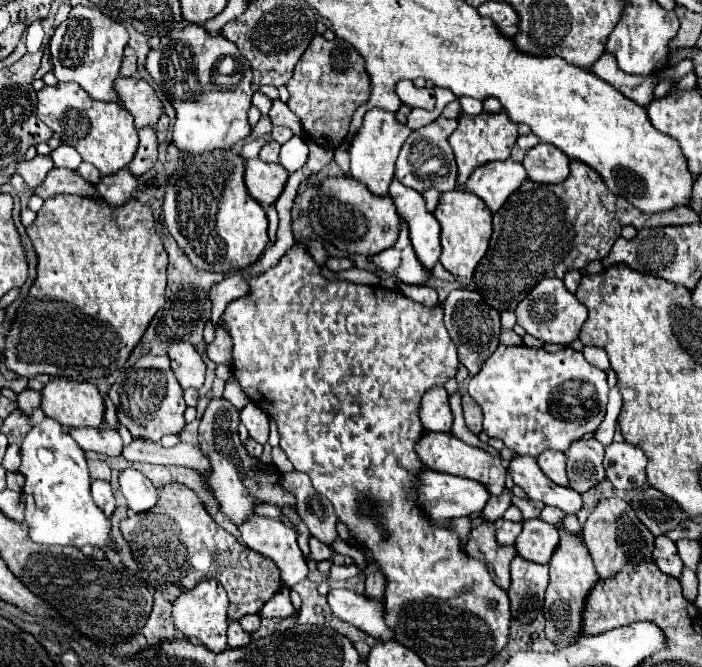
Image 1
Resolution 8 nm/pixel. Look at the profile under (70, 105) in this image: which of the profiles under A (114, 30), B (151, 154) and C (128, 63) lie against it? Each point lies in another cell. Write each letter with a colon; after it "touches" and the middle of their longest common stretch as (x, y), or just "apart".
A: touches (87, 92)
B: touches (137, 147)
C: apart

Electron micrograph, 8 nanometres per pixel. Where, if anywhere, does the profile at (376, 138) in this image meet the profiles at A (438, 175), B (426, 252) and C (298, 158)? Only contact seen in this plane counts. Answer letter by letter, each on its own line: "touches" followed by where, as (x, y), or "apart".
A: touches (398, 153)
B: touches (389, 185)
C: apart

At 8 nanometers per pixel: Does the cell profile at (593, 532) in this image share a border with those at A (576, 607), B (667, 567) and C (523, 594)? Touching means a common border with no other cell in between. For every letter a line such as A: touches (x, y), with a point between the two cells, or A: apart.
A: touches (590, 555)
B: touches (652, 548)
C: apart

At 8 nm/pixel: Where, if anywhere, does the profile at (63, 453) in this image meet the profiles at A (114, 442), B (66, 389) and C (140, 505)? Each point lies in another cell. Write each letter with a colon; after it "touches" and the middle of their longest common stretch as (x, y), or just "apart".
A: touches (75, 441)
B: touches (57, 422)
C: apart

